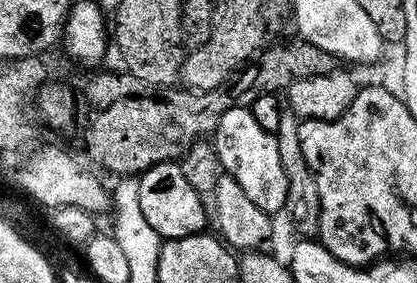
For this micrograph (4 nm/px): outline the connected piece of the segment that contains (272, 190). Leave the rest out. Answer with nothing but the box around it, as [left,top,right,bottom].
[212,106,288,214]

